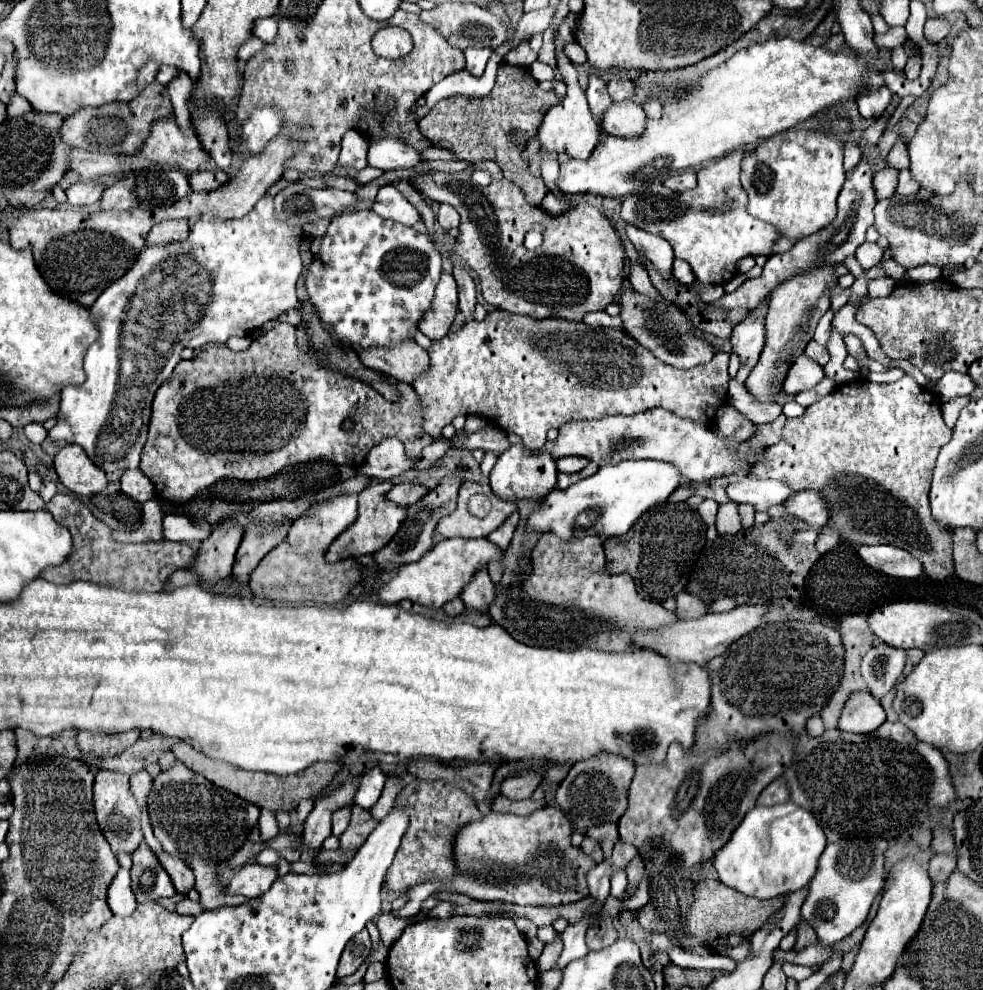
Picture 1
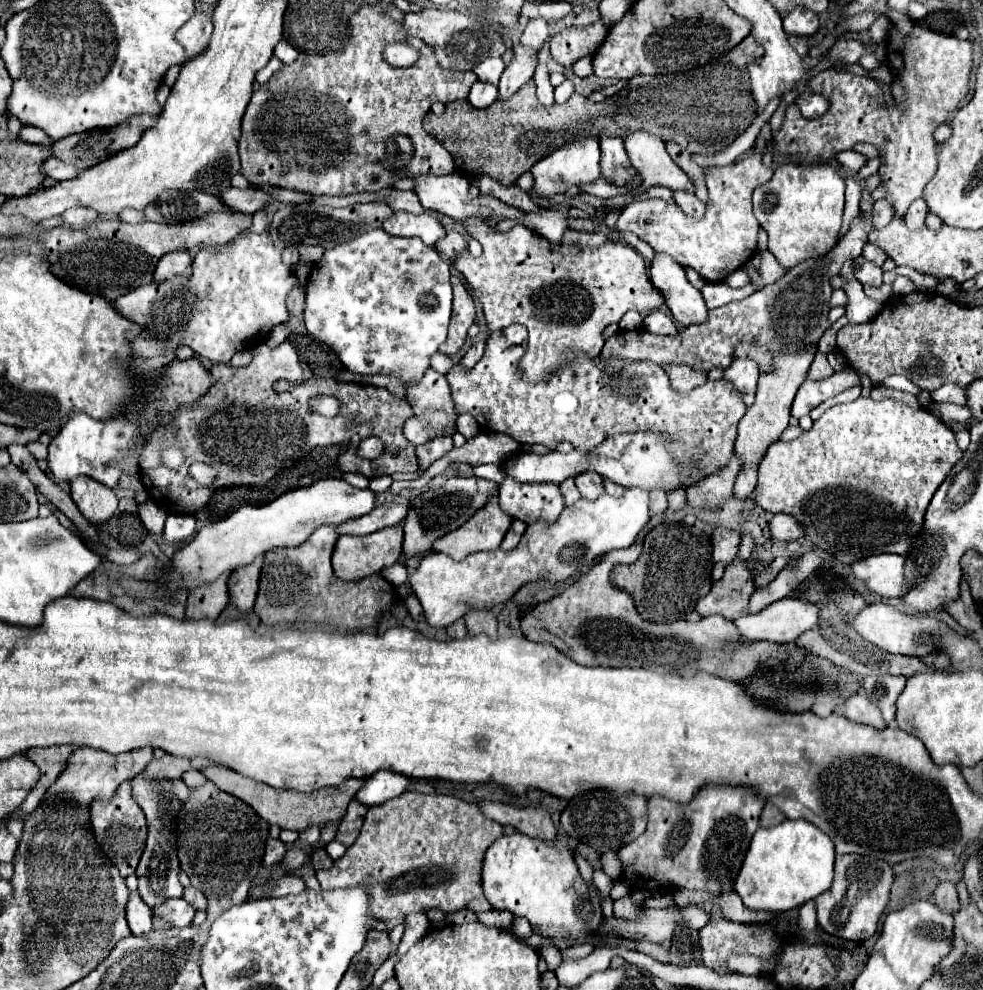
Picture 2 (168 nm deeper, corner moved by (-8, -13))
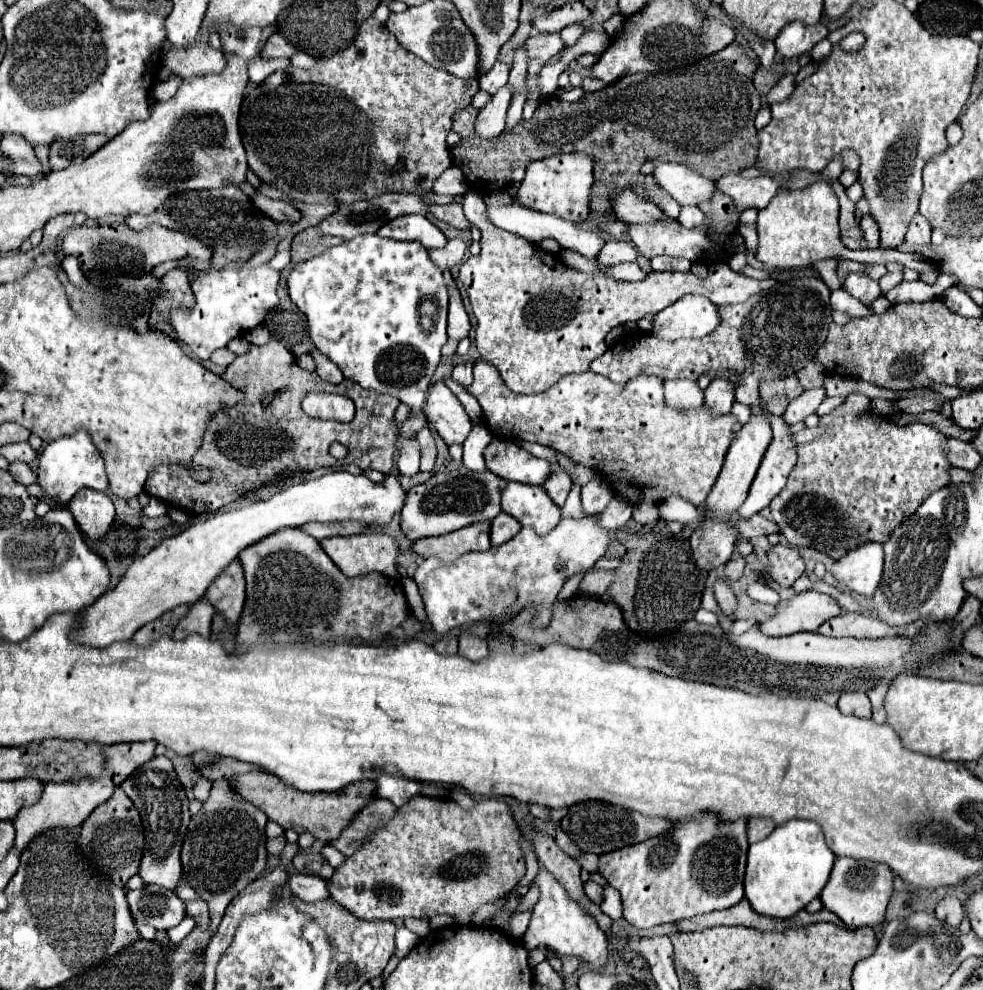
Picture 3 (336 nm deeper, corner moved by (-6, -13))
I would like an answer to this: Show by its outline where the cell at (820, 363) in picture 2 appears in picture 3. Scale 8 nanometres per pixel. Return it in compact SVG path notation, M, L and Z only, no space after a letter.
M810 363L804 369L800 369L796 373L796 377L798 377L798 381L800 381L800 385L804 389L822 387L822 383L824 383L824 369L820 365L816 365L816 363Z

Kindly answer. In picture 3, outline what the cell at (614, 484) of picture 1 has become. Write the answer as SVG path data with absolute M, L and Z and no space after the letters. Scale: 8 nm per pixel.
M594 517L562 519L558 523L558 527L554 527L544 537L538 537L532 529L524 527L510 541L506 541L498 547L490 547L484 553L478 553L478 551L464 553L462 557L458 557L452 563L444 563L436 557L428 557L418 565L418 569L414 573L414 581L420 589L422 599L424 599L430 625L440 635L446 635L448 631L452 631L456 627L462 627L462 625L468 625L468 623L492 621L500 615L506 615L506 613L512 613L512 611L520 613L524 609L534 609L536 615L532 617L532 625L536 629L544 629L544 627L550 625L554 601L556 601L562 585L566 583L566 579L576 575L576 573L584 573L584 571L592 569L594 563L600 557L606 555L606 549L608 549L610 541L612 541L610 531L600 527Z

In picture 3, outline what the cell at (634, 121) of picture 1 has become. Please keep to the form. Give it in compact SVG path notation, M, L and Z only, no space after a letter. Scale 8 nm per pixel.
M670 161L658 163L658 167L654 169L654 179L674 197L674 201L680 207L700 205L704 201L710 201L716 191L714 181L694 173L686 165Z

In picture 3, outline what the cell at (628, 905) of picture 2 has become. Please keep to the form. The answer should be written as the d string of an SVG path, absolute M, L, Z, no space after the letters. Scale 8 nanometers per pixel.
M696 815L696 819L678 821L676 829L652 837L644 843L636 843L612 853L600 855L598 873L620 891L622 895L622 917L636 929L650 929L664 923L678 923L680 919L690 919L716 909L730 909L744 899L744 867L748 853L746 821L720 823L716 815Z

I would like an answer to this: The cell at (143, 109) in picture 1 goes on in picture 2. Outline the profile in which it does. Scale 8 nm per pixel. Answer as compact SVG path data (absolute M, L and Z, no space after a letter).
M134 115L130 117L128 121L116 125L116 127L110 127L110 129L94 129L94 131L84 131L84 133L76 133L76 135L68 135L64 139L58 139L54 143L54 157L66 161L66 163L72 163L72 165L78 165L80 169L90 169L102 161L106 161L108 157L112 157L114 153L120 153L124 149L130 149L134 147L142 133L146 129L150 129L154 123L158 121L156 115Z

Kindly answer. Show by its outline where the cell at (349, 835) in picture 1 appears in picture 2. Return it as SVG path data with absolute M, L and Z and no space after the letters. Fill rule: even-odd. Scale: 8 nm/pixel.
M406 791L400 797L384 803L380 807L370 807L362 831L354 845L350 845L342 859L334 861L330 869L318 871L316 879L322 889L348 887L356 883L370 883L372 913L376 919L388 921L404 917L408 913L420 913L424 909L440 909L444 913L454 913L464 909L464 905L482 896L482 857L486 849L502 835L502 825L486 819L476 803L466 803L450 795L422 795ZM400 877L400 885L394 885ZM392 883L392 885L388 885Z

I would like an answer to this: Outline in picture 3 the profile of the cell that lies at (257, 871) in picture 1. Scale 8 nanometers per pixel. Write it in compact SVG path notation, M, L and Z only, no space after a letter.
M296 873L288 879L288 885L292 887L292 893L296 897L300 897L302 901L320 901L320 899L328 899L328 887L326 887L326 879L316 877L316 875L302 875Z

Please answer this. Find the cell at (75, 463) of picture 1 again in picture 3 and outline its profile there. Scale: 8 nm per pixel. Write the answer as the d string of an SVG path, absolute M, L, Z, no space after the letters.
M82 489L76 497L72 497L68 509L82 533L92 541L104 537L114 521L114 503L102 491Z

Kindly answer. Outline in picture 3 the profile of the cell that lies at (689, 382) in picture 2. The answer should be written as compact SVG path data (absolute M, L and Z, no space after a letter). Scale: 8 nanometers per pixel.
M676 379L664 383L664 399L668 407L676 411L686 411L686 409L698 409L704 401L704 393L696 381Z

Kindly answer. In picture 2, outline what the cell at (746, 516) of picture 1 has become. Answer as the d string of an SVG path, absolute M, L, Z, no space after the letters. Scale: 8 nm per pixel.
M742 531L742 541L740 541L740 557L744 557L744 559L750 559L750 555L752 555L752 551L754 551L754 539L750 537L750 535L746 535L744 531Z

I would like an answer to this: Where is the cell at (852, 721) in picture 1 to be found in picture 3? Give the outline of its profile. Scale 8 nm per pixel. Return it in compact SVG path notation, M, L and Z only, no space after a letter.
M862 691L844 693L844 695L838 699L838 709L840 709L842 713L856 715L856 717L866 717L866 719L872 715L868 695L862 693Z

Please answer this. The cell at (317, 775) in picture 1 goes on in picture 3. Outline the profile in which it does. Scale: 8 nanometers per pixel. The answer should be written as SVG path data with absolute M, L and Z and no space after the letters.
M250 771L234 777L232 787L252 805L262 809L266 817L276 821L280 827L294 829L296 833L312 833L316 839L322 839L326 843L340 837L342 829L352 823L360 809L376 799L376 781L360 781L356 785L348 785L348 789L342 789L338 793L304 793L262 771Z

